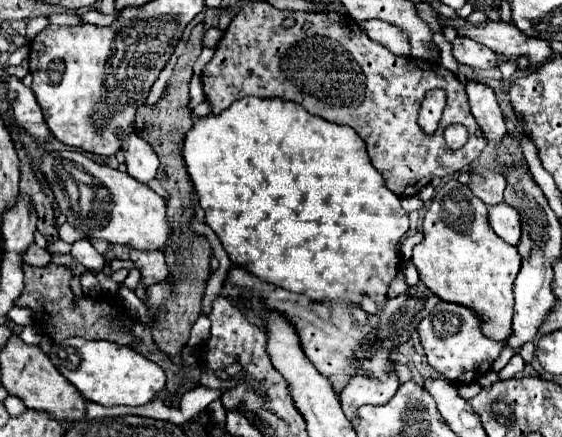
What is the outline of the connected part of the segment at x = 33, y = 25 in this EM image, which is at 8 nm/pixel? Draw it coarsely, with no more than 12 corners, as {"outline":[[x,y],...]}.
{"outline":[[31,18],[27,22],[27,40],[33,40],[49,20]]}

